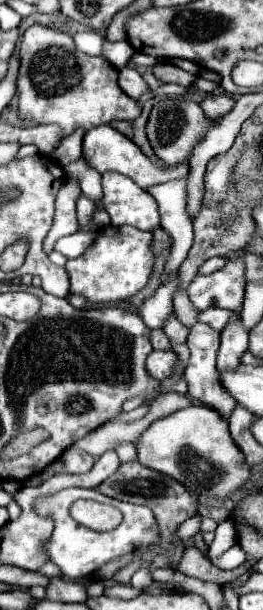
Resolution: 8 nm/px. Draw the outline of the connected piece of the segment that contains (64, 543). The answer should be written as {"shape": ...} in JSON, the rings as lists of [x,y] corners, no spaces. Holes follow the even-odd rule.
{"shape":[[[66,488],[60,490],[54,496],[48,496],[44,500],[44,516],[52,516],[54,522],[54,532],[52,536],[46,540],[46,552],[48,558],[60,568],[62,576],[68,580],[82,580],[86,576],[92,576],[94,572],[98,572],[108,560],[120,558],[128,552],[134,552],[136,548],[148,548],[150,544],[154,544],[158,540],[158,526],[154,520],[154,514],[150,508],[146,506],[136,506],[136,504],[128,504],[128,502],[120,502],[114,498],[108,498],[104,494],[100,494],[96,488]],[[78,498],[86,498],[86,500],[96,500],[102,504],[112,504],[116,508],[122,510],[124,520],[118,528],[114,528],[112,532],[94,532],[86,526],[80,526],[76,520],[70,518],[68,508],[72,506],[72,502],[76,502]]]}

